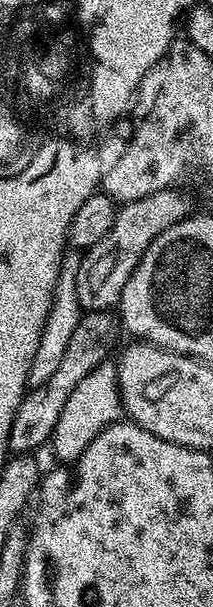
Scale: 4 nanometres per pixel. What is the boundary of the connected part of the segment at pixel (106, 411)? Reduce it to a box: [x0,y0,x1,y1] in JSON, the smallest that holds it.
[50,358,124,462]

